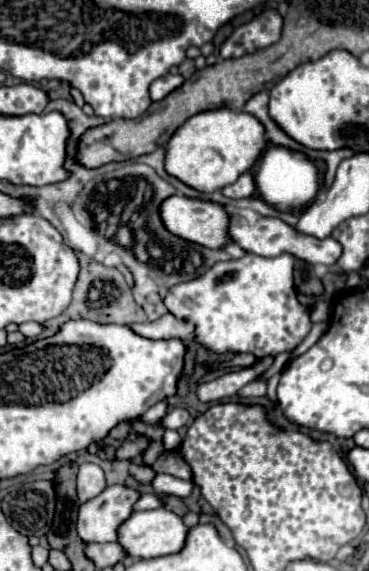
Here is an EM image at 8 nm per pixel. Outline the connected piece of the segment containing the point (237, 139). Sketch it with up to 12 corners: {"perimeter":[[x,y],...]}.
{"perimeter":[[201,111],[165,143],[165,171],[213,193],[267,145],[243,111]]}

